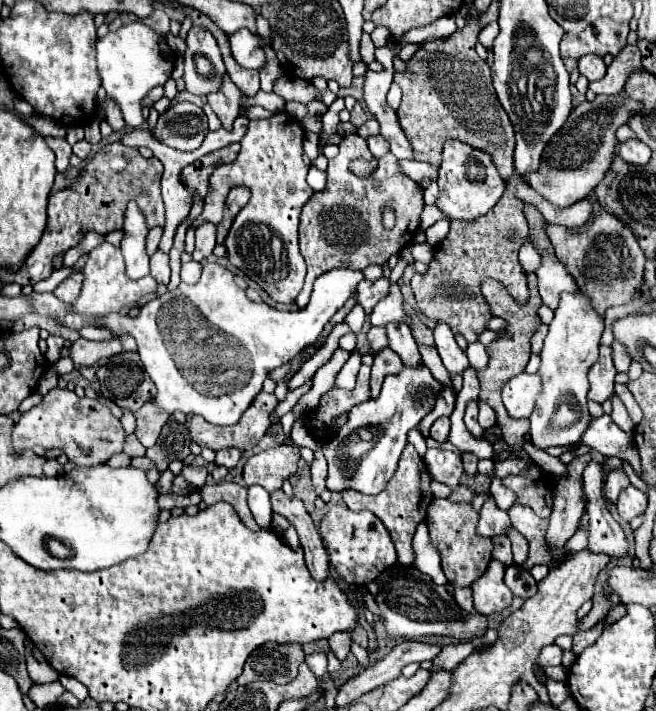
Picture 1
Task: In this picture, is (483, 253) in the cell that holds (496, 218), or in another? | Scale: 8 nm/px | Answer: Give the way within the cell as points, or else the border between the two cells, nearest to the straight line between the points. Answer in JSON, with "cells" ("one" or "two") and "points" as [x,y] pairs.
{"cells":"one","points":[[493,236]]}

